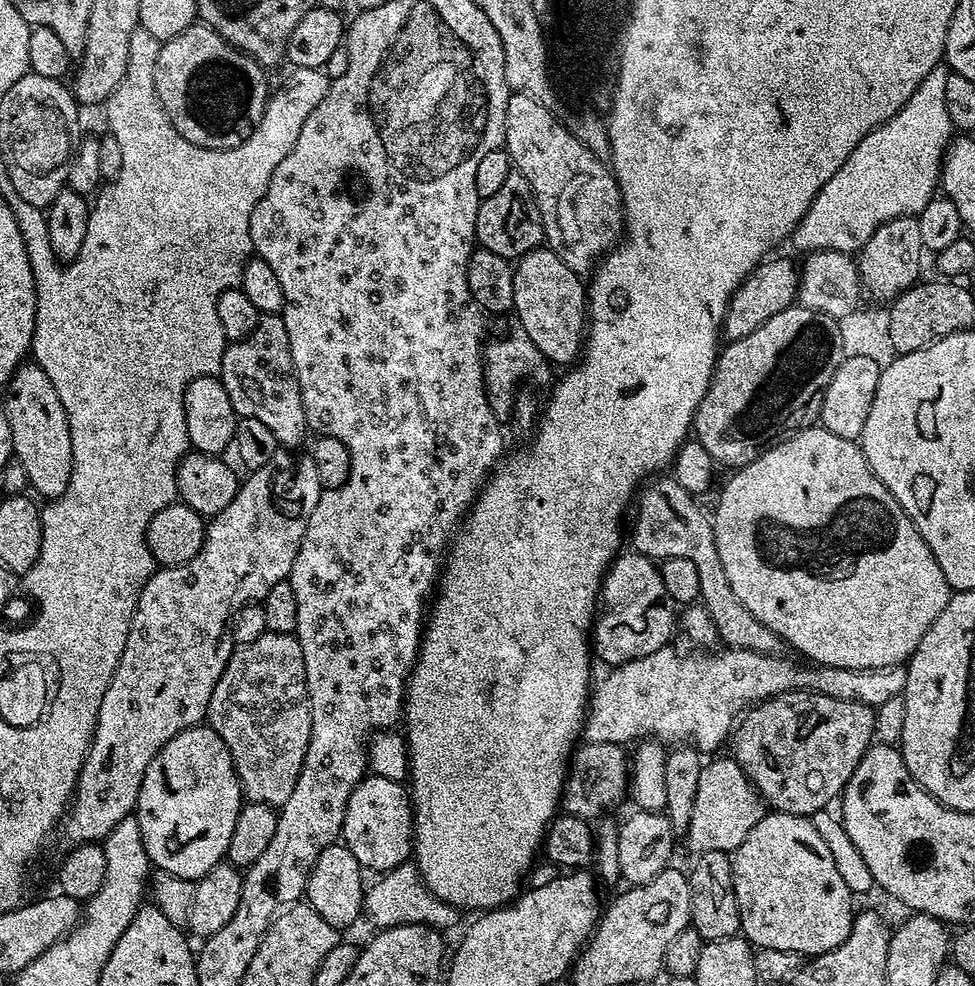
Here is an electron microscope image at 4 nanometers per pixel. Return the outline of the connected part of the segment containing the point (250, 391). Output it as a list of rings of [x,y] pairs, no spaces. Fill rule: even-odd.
[[[261,315],[246,339],[231,341],[225,347],[218,375],[226,386],[226,394],[230,394],[237,417],[258,418],[258,422],[270,426],[277,445],[288,450],[299,449],[296,447],[303,442],[304,435],[309,435],[310,429],[292,370],[290,334],[283,315]]]

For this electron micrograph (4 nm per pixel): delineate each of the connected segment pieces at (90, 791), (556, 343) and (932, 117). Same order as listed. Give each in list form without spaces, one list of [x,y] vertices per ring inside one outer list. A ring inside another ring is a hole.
[[[277,450],[274,458],[270,458],[270,462],[266,462],[266,466],[248,472],[240,489],[234,494],[234,502],[230,502],[230,506],[226,506],[226,510],[222,510],[207,521],[202,550],[198,550],[198,554],[194,558],[190,558],[190,562],[161,567],[153,572],[146,582],[132,615],[130,630],[126,634],[126,646],[122,650],[122,658],[114,670],[114,678],[110,678],[110,686],[106,686],[106,698],[102,698],[102,706],[98,710],[92,745],[88,748],[84,765],[76,779],[76,791],[72,793],[71,801],[62,817],[62,829],[64,828],[64,836],[69,840],[67,842],[69,845],[95,844],[103,841],[105,836],[112,833],[114,826],[118,826],[118,822],[133,815],[142,786],[142,778],[146,774],[146,766],[150,766],[150,762],[156,757],[158,750],[162,750],[162,746],[166,746],[166,742],[170,742],[170,738],[174,738],[182,730],[197,727],[207,717],[210,694],[214,694],[214,686],[218,686],[218,678],[222,678],[222,670],[228,665],[228,659],[232,656],[234,647],[232,617],[235,616],[236,609],[243,608],[245,604],[263,601],[264,596],[270,594],[270,590],[274,590],[274,586],[278,586],[278,582],[287,580],[288,575],[291,574],[294,558],[298,554],[298,546],[302,542],[302,534],[306,534],[310,514],[314,514],[314,506],[318,506],[318,498],[322,491],[318,482],[318,470],[314,467],[314,458],[311,454],[296,455],[300,454],[293,454],[288,450]]]
[[[547,246],[519,257],[512,273],[515,323],[530,334],[530,342],[538,346],[545,360],[553,365],[571,365],[581,355],[586,339],[586,284],[580,281],[583,280],[581,273],[572,272],[570,266],[566,266],[566,262],[562,262],[562,258]]]
[[[938,66],[922,78],[918,90],[910,94],[906,106],[894,114],[884,124],[878,125],[858,146],[854,146],[854,154],[842,162],[838,174],[822,186],[822,190],[814,198],[810,210],[798,222],[792,231],[790,244],[800,251],[800,254],[834,250],[849,254],[859,253],[860,249],[870,242],[874,230],[886,222],[899,216],[916,216],[937,195],[938,185],[942,180],[942,161],[947,153],[949,144],[954,139],[954,129],[950,122],[950,114],[946,111],[946,78],[949,69]]]

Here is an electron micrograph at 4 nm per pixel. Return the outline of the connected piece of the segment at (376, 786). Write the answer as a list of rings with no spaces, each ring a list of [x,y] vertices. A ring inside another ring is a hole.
[[[373,774],[365,775],[350,794],[350,802],[346,806],[344,826],[342,829],[342,843],[358,858],[361,869],[372,874],[383,874],[405,863],[414,852],[414,833],[412,831],[412,798],[409,789],[398,781],[390,778],[378,777]]]

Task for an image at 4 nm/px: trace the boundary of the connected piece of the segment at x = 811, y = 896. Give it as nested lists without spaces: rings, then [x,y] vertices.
[[[769,811],[756,823],[754,830],[746,834],[746,842],[736,848],[732,856],[732,877],[734,898],[738,898],[740,932],[756,948],[797,952],[802,958],[811,958],[846,942],[852,929],[854,894],[846,882],[842,882],[830,849],[822,842],[822,834],[818,834],[809,817]]]

